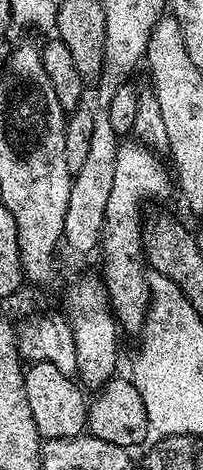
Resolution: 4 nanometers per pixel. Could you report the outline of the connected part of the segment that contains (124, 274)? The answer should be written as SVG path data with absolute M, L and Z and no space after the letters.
M140 141L122 142L115 157L115 181L111 181L111 197L107 197L103 251L105 264L100 274L103 276L105 291L109 294L109 306L120 330L140 332L149 309L150 292L147 267L143 262L141 233L143 214L141 206L148 199L161 199L171 187L171 171L160 154Z

